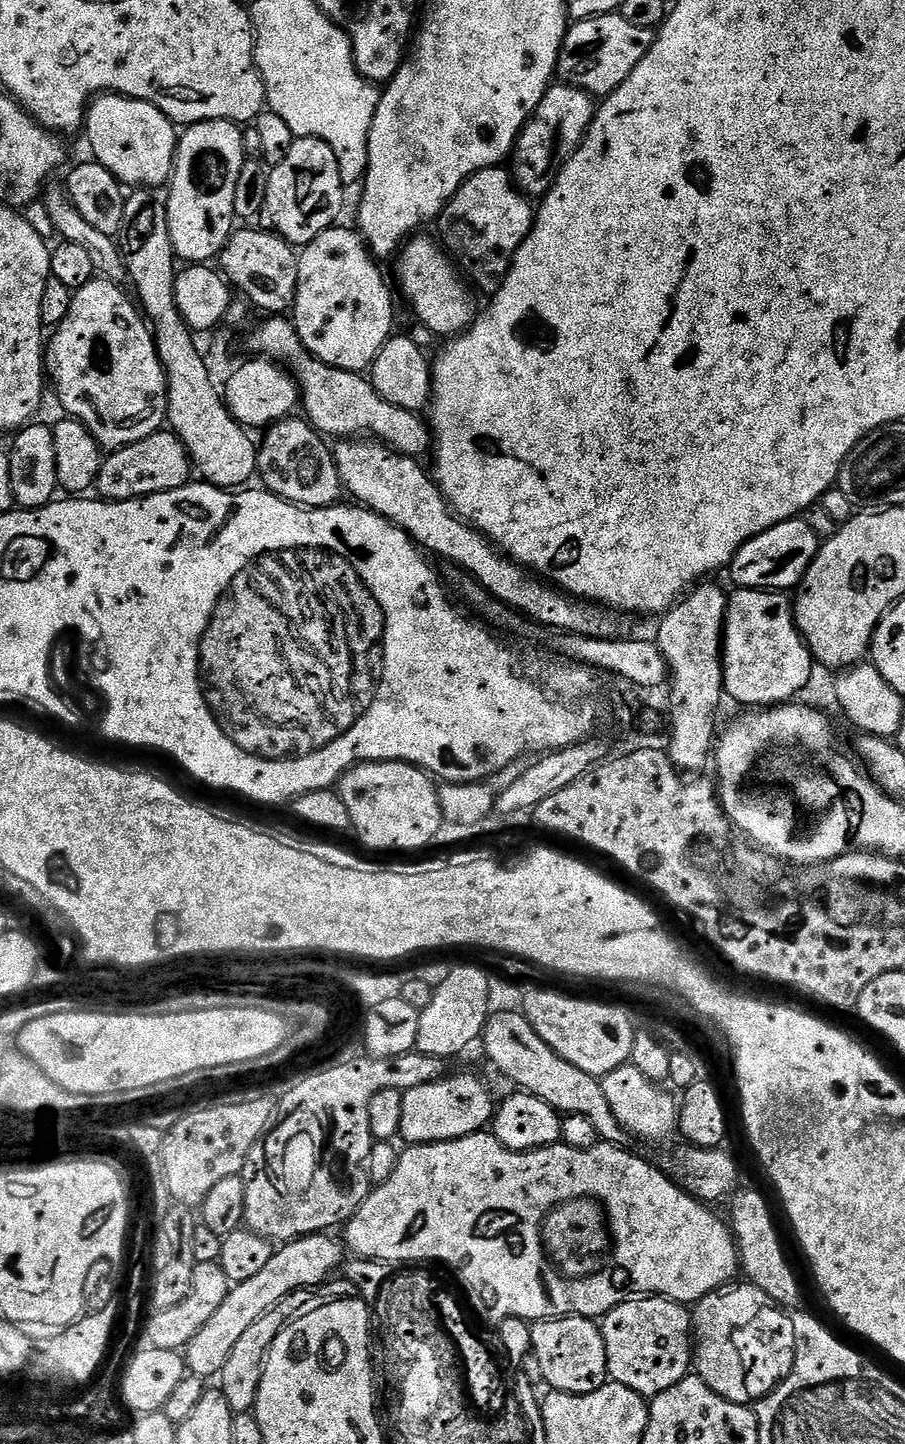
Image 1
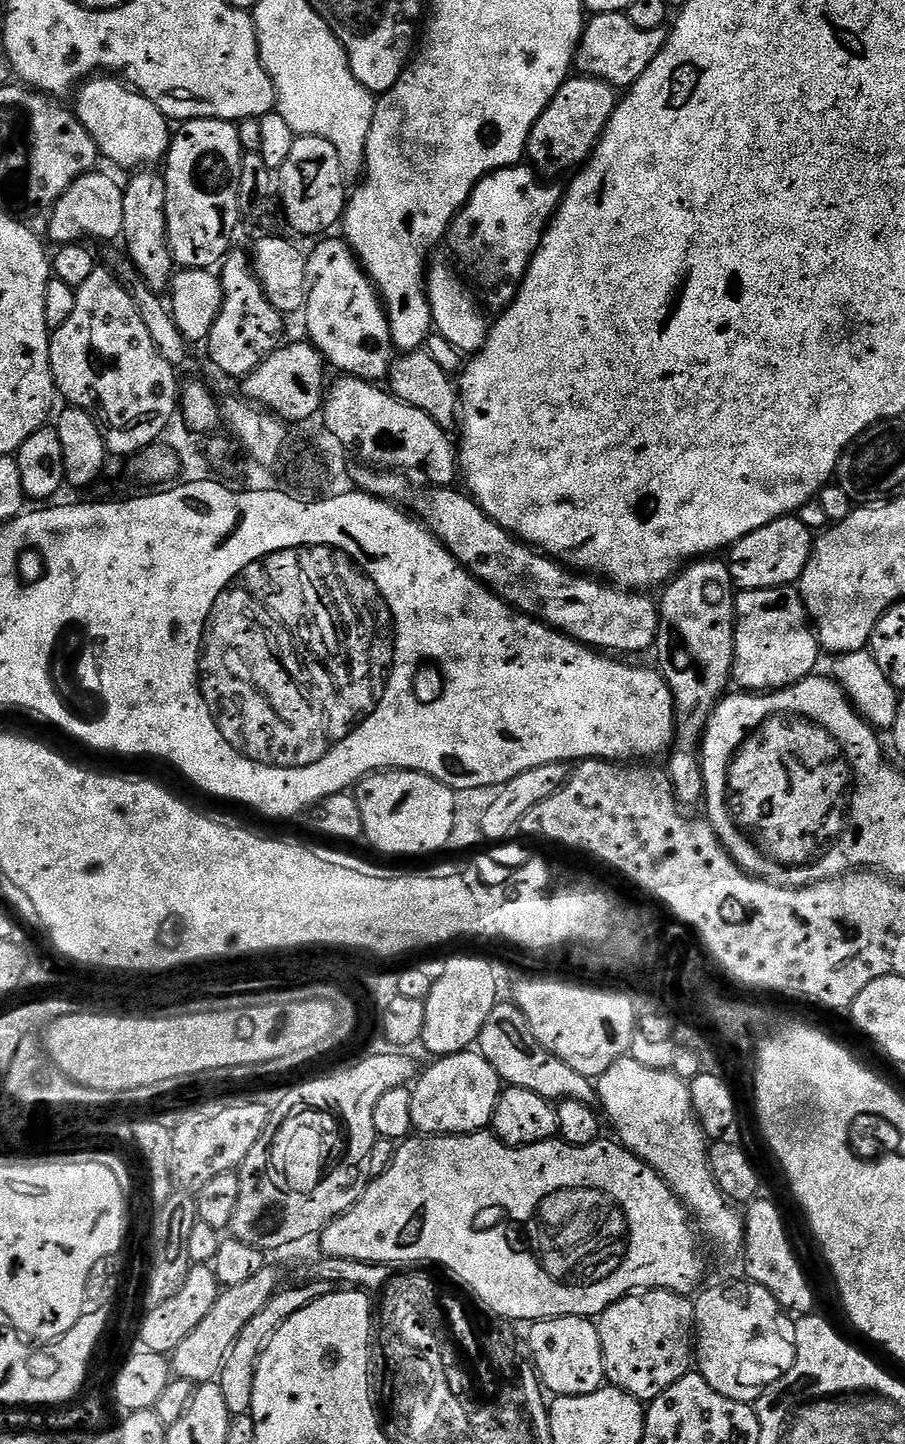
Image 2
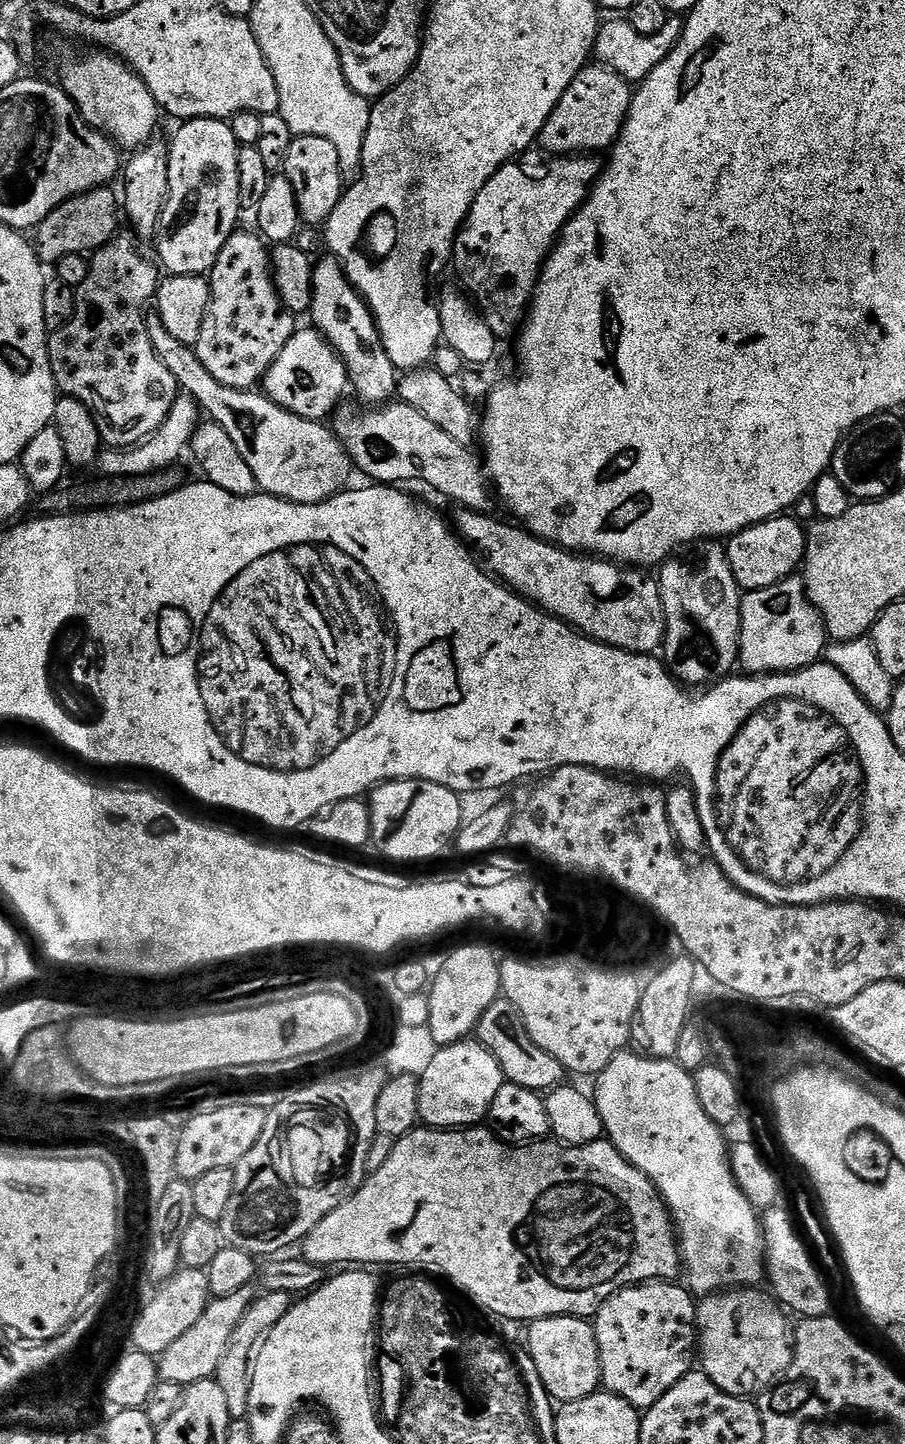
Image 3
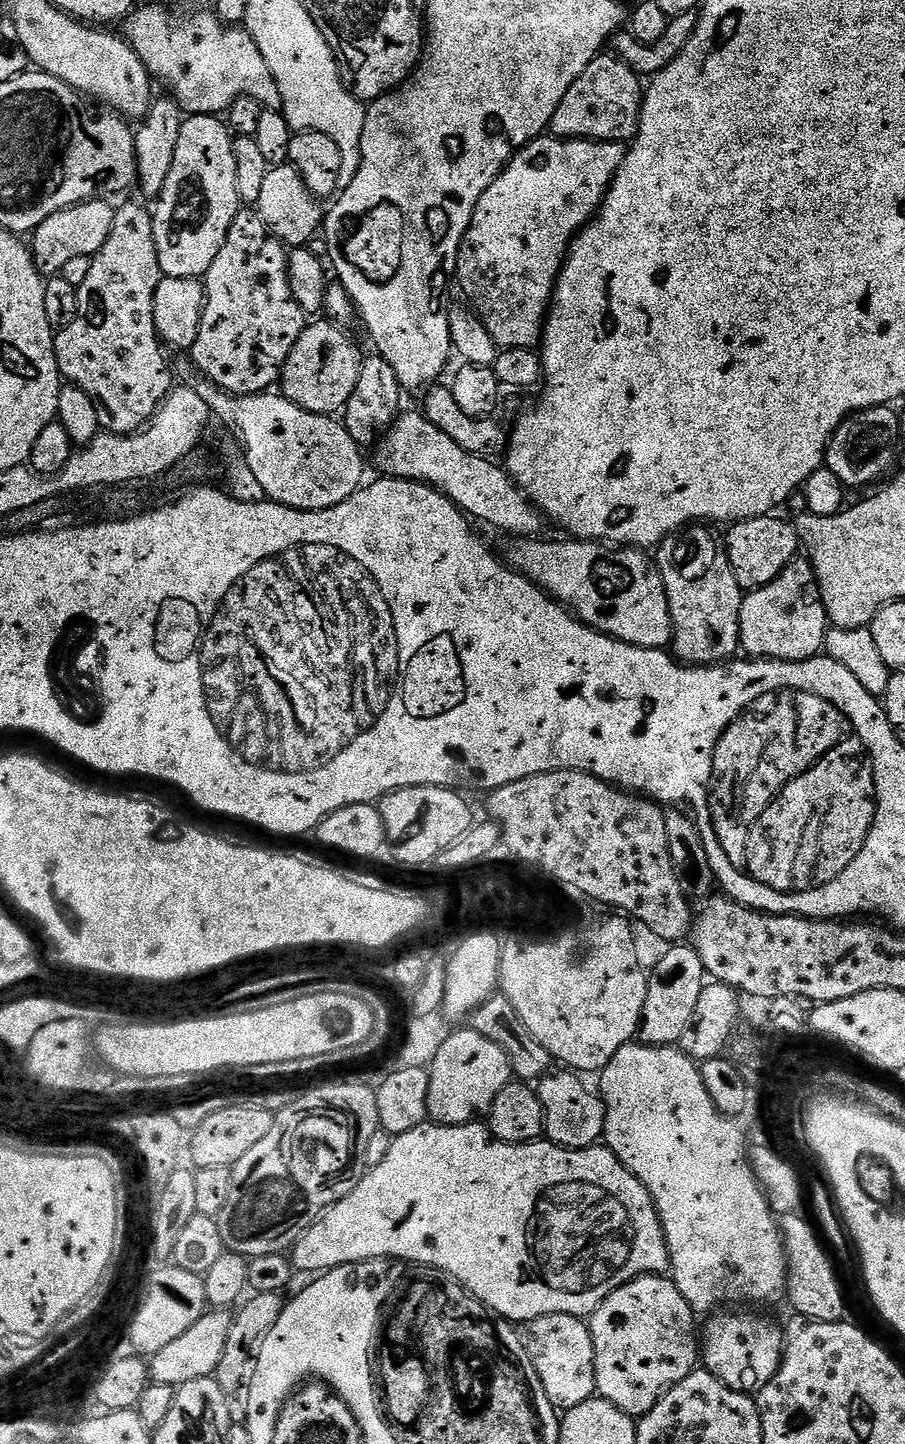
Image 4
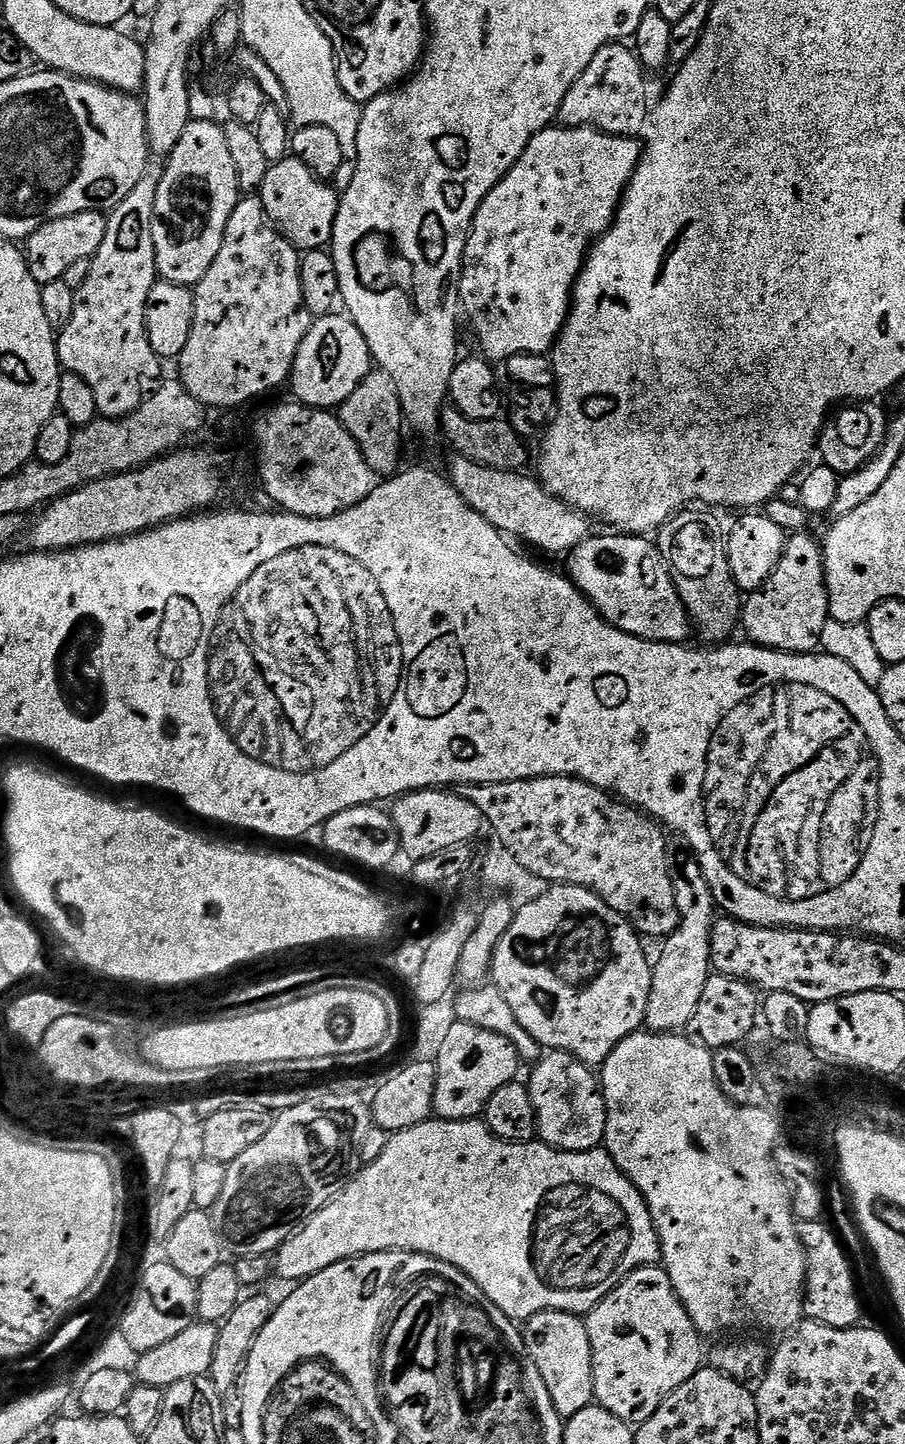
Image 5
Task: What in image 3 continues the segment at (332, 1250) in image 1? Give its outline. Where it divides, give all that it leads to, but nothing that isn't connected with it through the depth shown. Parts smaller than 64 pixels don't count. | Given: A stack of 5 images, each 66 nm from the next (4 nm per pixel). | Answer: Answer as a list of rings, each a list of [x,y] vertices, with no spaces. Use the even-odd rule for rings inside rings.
[[[251,1287],[237,1290],[235,1294],[217,1296],[209,1300],[202,1318],[181,1334],[158,1358],[158,1376],[160,1380],[178,1382],[185,1386],[194,1382],[202,1382],[215,1377],[218,1362],[222,1362],[222,1354],[226,1354],[226,1346],[230,1346],[230,1338],[234,1338],[234,1330],[238,1330],[238,1322],[242,1322],[242,1314],[254,1299]]]

